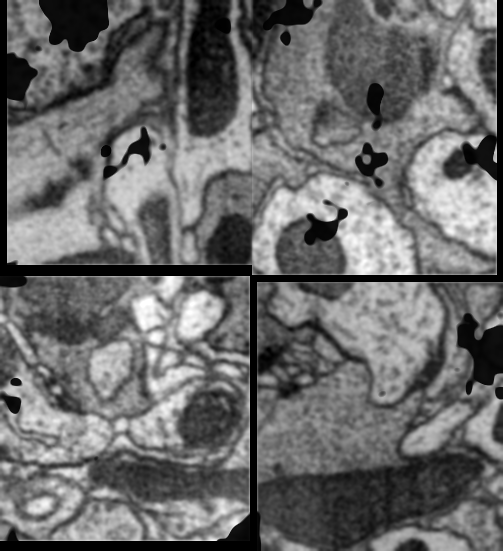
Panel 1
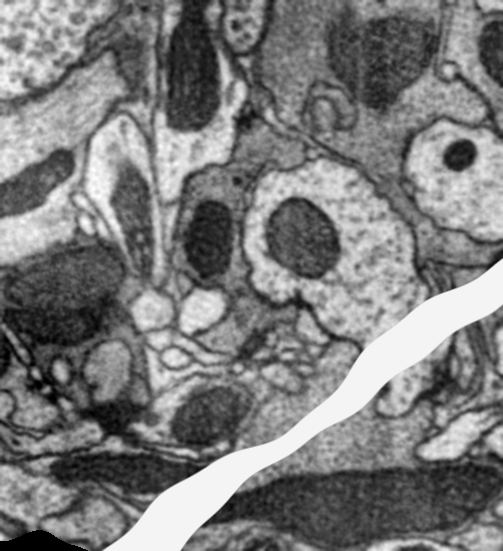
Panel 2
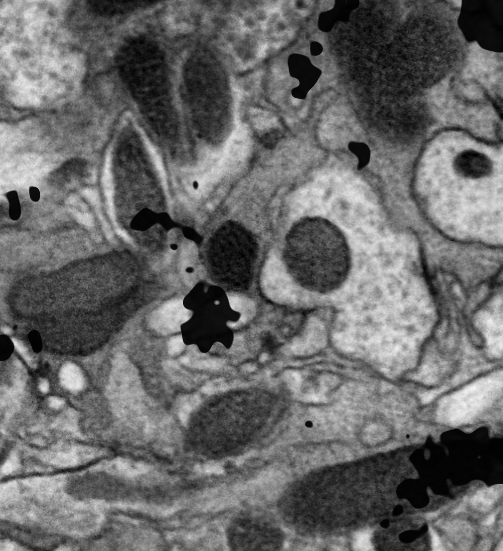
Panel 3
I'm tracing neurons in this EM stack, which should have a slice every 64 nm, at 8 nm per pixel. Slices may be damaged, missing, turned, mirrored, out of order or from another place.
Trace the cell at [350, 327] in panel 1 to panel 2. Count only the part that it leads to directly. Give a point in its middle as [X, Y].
[359, 276]

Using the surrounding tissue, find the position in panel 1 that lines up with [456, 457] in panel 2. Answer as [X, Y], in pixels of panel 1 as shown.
[444, 443]

